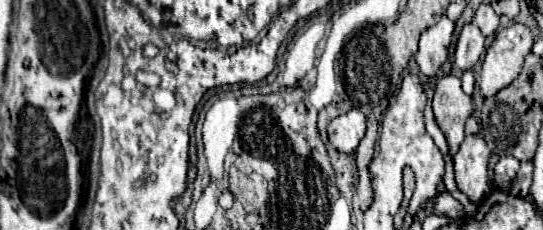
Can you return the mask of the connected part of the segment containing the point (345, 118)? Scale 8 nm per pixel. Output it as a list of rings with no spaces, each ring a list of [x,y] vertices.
[[[348,110],[340,114],[328,124],[328,140],[338,152],[354,154],[358,142],[364,138],[366,132],[366,118],[360,110]]]

